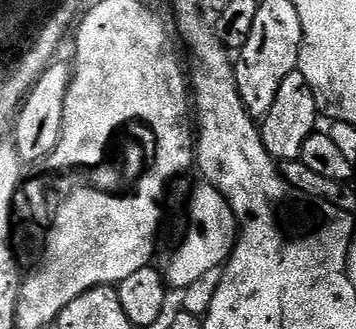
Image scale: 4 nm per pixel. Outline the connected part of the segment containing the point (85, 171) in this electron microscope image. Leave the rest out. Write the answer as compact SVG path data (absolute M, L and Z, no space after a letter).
M146 119L124 120L117 128L111 129L98 160L74 164L68 169L68 177L70 176L68 191L95 192L98 190L108 197L125 195L129 184L140 180L143 173L149 174L157 167L157 154L157 137L154 136L154 129L146 124Z

